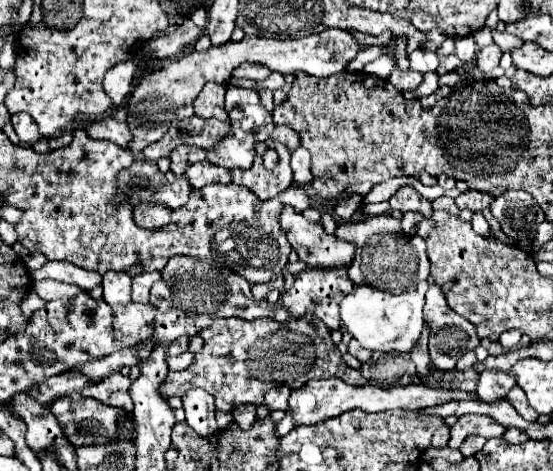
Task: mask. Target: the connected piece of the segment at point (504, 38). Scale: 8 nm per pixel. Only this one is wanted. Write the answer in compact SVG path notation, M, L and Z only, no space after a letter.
M493 29L493 39L495 43L503 49L503 51L509 51L513 47L519 47L523 41L517 37L517 35L511 35L511 33L501 33L497 29Z

